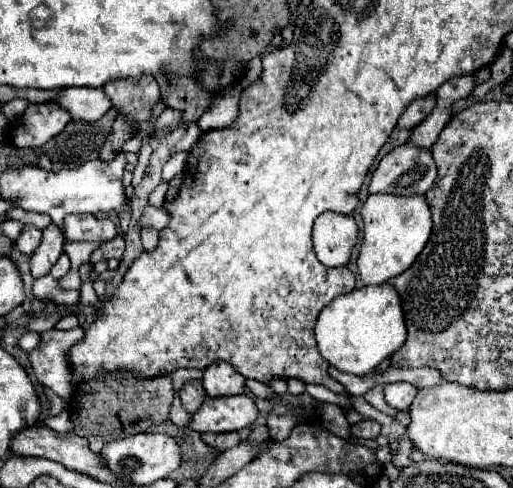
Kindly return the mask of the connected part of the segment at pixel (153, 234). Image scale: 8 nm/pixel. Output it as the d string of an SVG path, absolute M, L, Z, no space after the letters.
M142 226L142 246L144 250L154 250L158 244L158 230L154 230L152 226Z

